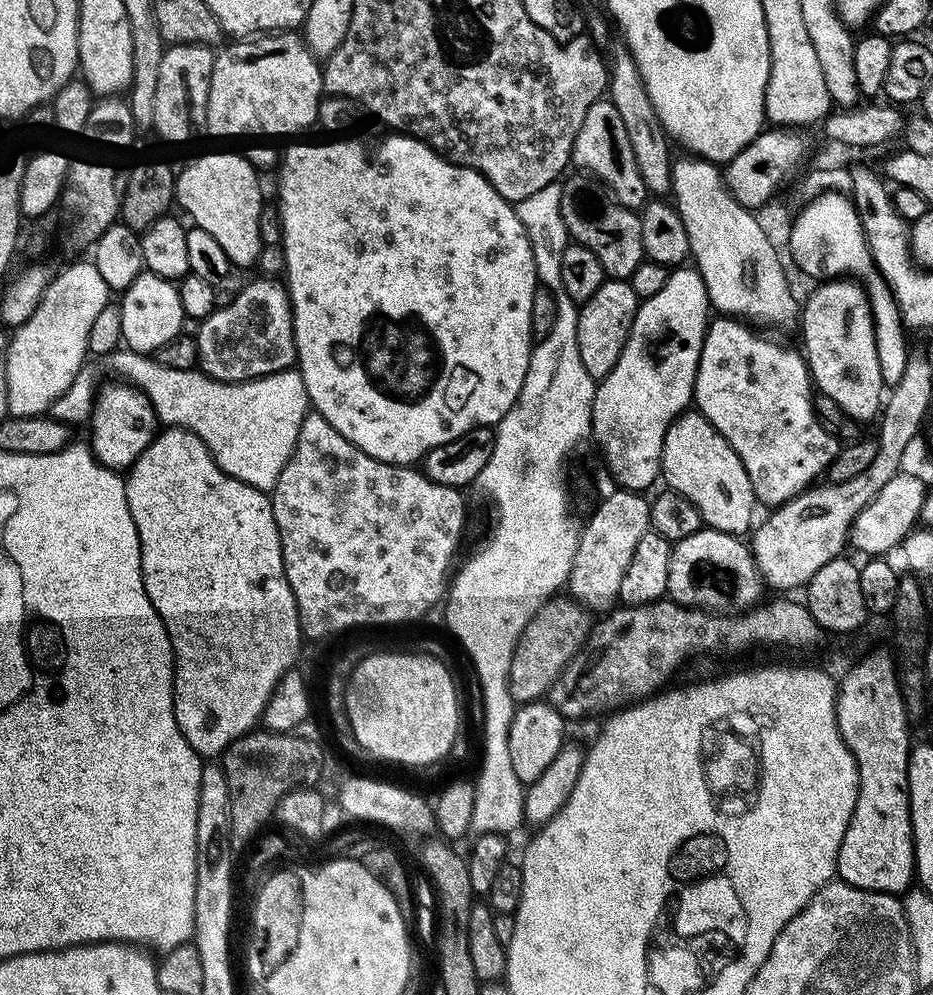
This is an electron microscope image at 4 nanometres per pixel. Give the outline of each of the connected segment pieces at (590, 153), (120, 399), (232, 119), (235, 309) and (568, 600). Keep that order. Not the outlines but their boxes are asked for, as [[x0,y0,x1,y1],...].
[[571,99,650,210],[90,382,158,470],[206,30,325,170],[194,279,296,382],[508,594,594,705]]

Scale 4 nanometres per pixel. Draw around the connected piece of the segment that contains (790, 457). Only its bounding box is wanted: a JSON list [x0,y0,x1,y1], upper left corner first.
[695,315,838,506]

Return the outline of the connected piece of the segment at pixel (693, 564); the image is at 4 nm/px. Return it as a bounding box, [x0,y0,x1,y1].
[668,526,766,614]

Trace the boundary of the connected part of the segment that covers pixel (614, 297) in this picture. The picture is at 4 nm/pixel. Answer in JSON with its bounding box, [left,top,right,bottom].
[578,278,641,382]

